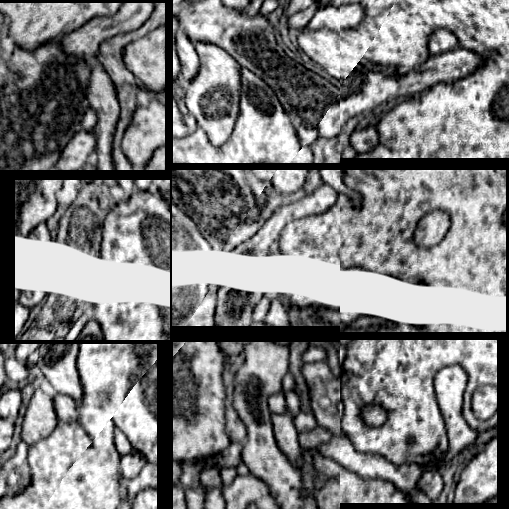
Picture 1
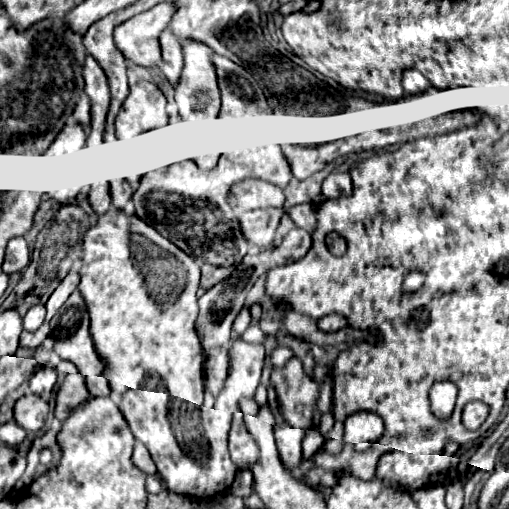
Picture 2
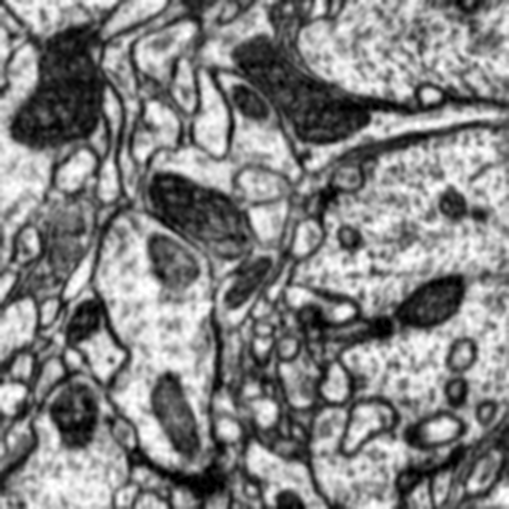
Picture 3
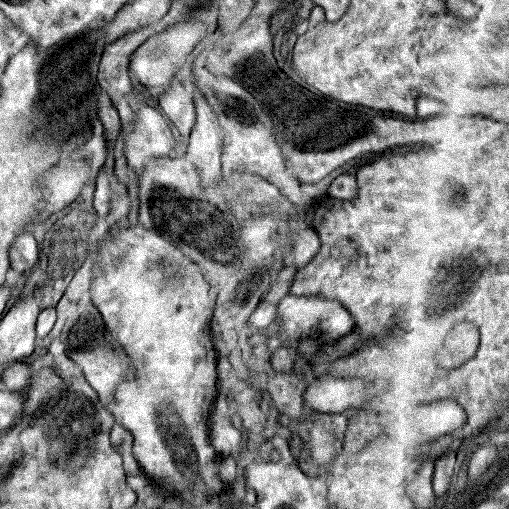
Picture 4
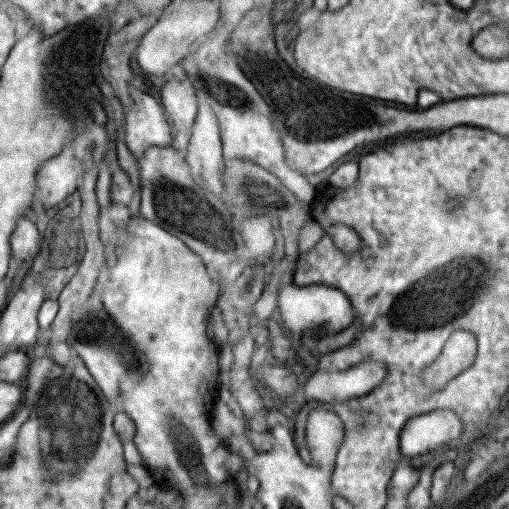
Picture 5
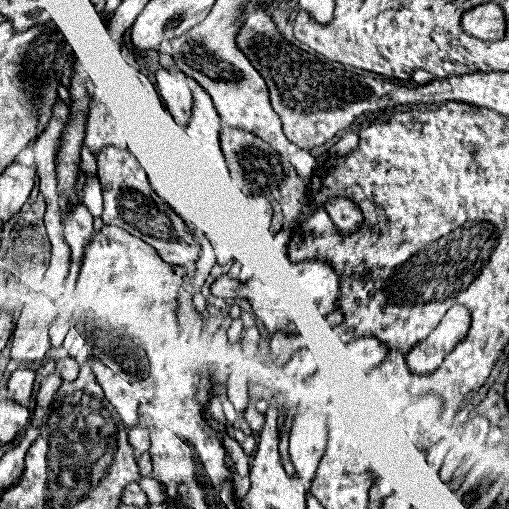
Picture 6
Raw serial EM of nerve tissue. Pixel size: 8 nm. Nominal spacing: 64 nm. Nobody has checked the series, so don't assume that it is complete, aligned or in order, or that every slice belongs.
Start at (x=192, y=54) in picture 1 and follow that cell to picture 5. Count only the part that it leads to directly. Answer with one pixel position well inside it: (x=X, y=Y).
(x=180, y=102)

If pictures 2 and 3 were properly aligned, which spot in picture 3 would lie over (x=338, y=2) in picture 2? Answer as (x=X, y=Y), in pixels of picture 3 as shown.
(x=354, y=16)

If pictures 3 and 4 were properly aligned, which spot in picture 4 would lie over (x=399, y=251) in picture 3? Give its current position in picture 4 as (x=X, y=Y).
(x=399, y=262)

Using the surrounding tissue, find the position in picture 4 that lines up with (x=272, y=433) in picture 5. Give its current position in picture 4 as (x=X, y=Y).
(x=270, y=443)

